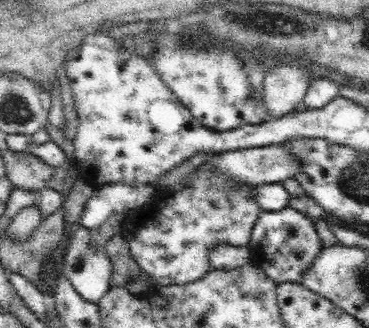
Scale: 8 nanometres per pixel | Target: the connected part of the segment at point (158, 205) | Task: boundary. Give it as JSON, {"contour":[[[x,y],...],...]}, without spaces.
{"contour":[[[208,152],[206,161],[200,164],[190,176],[170,190],[157,187],[154,196],[134,212],[128,211],[121,234],[129,243],[129,252],[156,285],[183,285],[201,279],[211,268],[210,252],[218,243],[228,243],[239,248],[251,244],[251,234],[257,223],[261,206],[253,199],[253,188],[249,184],[231,182],[219,172],[211,160],[216,152]]]}

